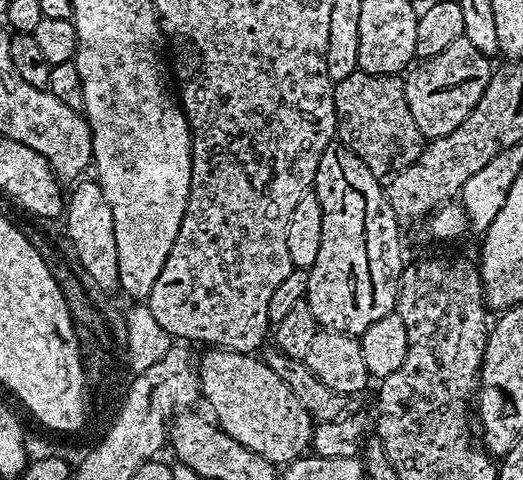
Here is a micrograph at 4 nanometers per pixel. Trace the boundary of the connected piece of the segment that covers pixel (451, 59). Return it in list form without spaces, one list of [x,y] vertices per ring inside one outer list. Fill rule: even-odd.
[[[459,37],[454,39],[438,55],[417,60],[403,74],[406,103],[410,103],[410,115],[414,115],[414,123],[418,123],[425,138],[445,137],[454,131],[474,111],[474,107],[482,99],[486,87],[492,78],[493,62],[470,39]]]

